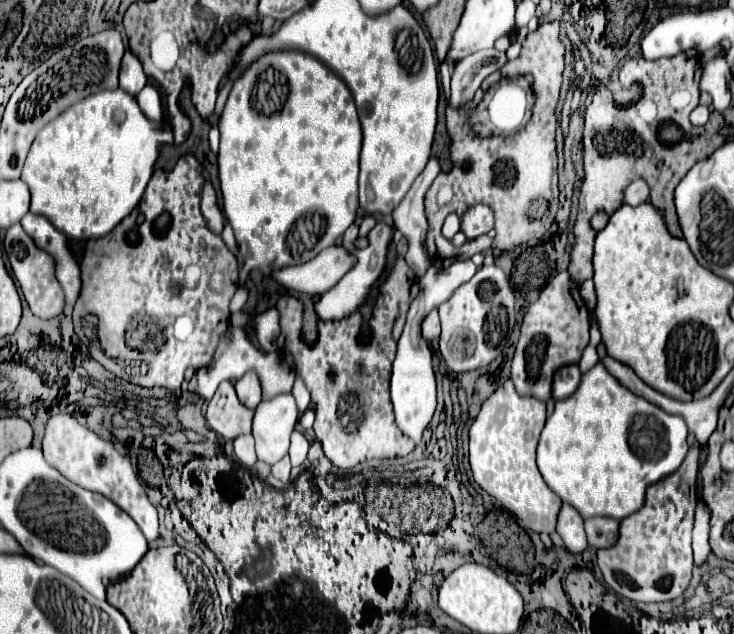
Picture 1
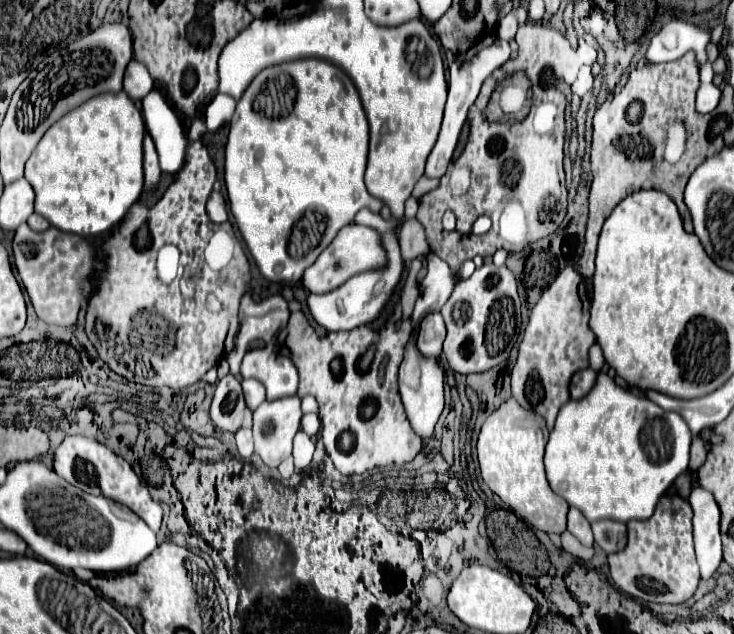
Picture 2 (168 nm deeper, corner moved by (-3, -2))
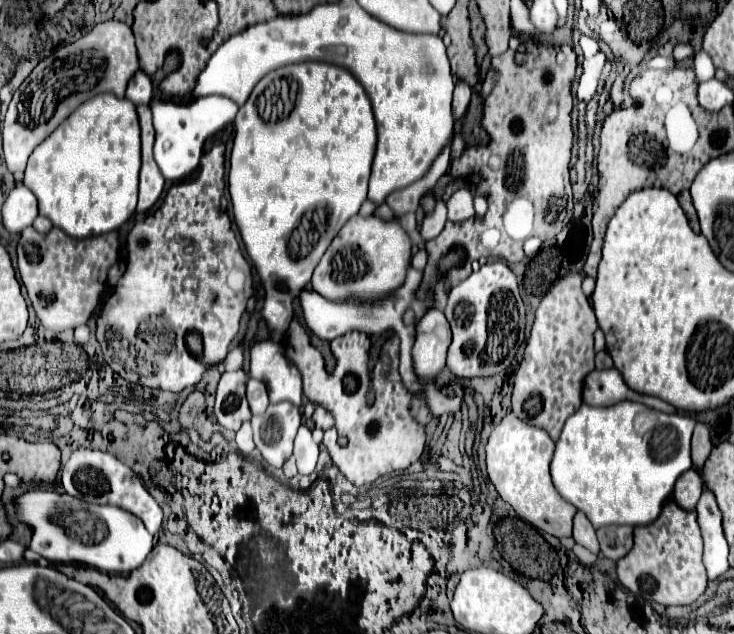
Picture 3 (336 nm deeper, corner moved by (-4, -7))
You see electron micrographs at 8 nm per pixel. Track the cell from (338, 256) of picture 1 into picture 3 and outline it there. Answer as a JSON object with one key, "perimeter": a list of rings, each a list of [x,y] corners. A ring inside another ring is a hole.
{"perimeter":[[[356,214],[344,224],[344,228],[328,246],[328,252],[316,266],[312,288],[326,300],[334,302],[342,302],[348,298],[376,302],[384,296],[390,296],[400,284],[404,284],[406,270],[410,268],[410,258],[412,240],[396,218],[382,220],[378,216],[362,218],[360,214]]]}

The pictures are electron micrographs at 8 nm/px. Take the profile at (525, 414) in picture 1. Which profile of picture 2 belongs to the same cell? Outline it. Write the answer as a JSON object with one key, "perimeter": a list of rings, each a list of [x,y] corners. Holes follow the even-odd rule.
{"perimeter":[[[507,399],[485,419],[477,439],[477,455],[485,485],[493,493],[497,493],[505,505],[509,505],[535,529],[541,529],[545,533],[563,533],[569,505],[563,497],[551,491],[545,479],[543,451],[547,435],[549,431],[543,417],[537,417],[533,411],[519,407],[515,399]]]}

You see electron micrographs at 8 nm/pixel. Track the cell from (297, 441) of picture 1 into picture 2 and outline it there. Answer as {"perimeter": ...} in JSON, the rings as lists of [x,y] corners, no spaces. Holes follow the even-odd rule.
{"perimeter":[[[299,431],[295,435],[295,445],[293,445],[293,457],[295,457],[295,467],[297,469],[305,469],[311,463],[315,451],[315,443],[311,441],[311,437],[303,431]]]}

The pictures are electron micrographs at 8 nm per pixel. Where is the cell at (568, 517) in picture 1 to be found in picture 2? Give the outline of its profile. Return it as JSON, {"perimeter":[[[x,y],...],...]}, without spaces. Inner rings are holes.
{"perimeter":[[[569,507],[567,515],[567,531],[573,533],[585,547],[593,545],[593,533],[589,521],[583,517],[583,513],[577,507]]]}

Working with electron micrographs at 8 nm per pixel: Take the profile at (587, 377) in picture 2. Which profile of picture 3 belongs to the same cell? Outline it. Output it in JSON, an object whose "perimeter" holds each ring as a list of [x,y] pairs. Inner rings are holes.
{"perimeter":[[[594,370],[586,376],[584,382],[584,404],[590,406],[614,406],[624,400],[640,402],[642,394],[626,386],[620,370]]]}

